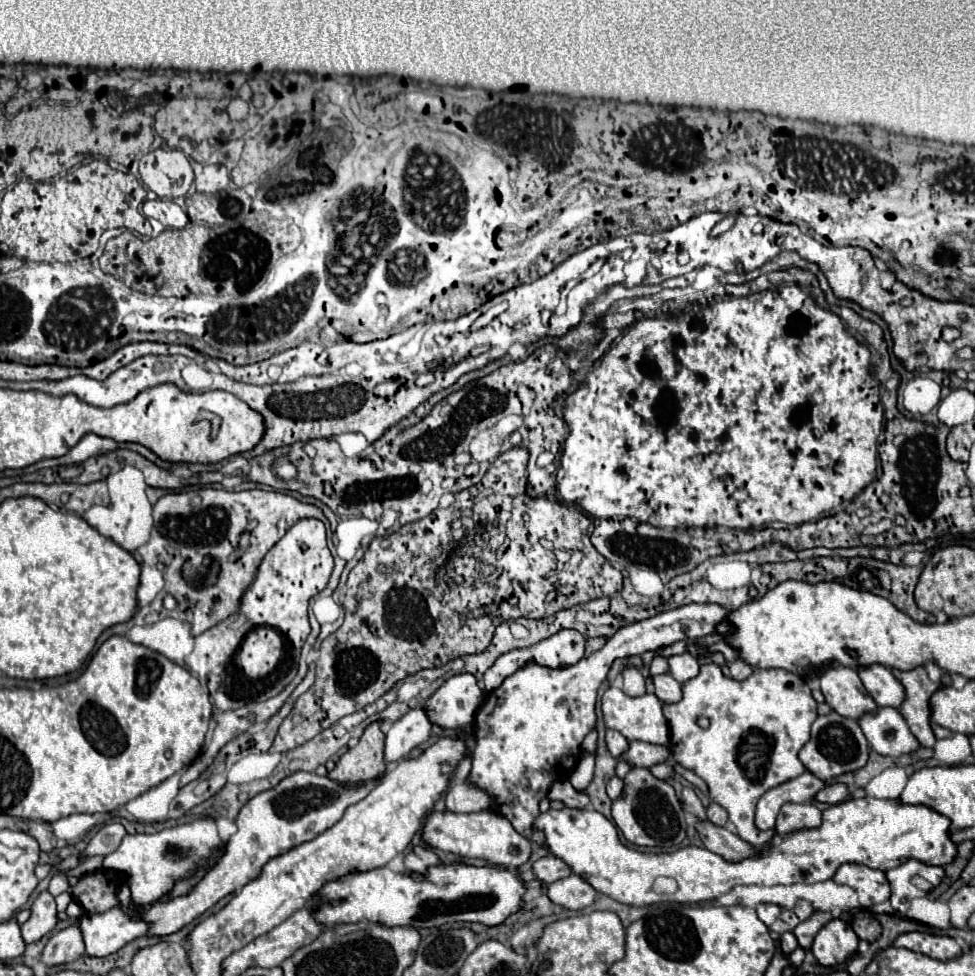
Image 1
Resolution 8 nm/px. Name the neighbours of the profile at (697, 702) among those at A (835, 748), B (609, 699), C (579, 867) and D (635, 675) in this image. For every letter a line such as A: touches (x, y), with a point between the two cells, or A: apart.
A: touches (804, 744)
B: touches (668, 723)
C: touches (767, 842)
D: apart

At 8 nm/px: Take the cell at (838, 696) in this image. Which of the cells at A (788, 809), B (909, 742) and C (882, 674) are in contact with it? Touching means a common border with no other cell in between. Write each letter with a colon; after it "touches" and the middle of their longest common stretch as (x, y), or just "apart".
A: apart
B: touches (867, 712)
C: touches (865, 688)

